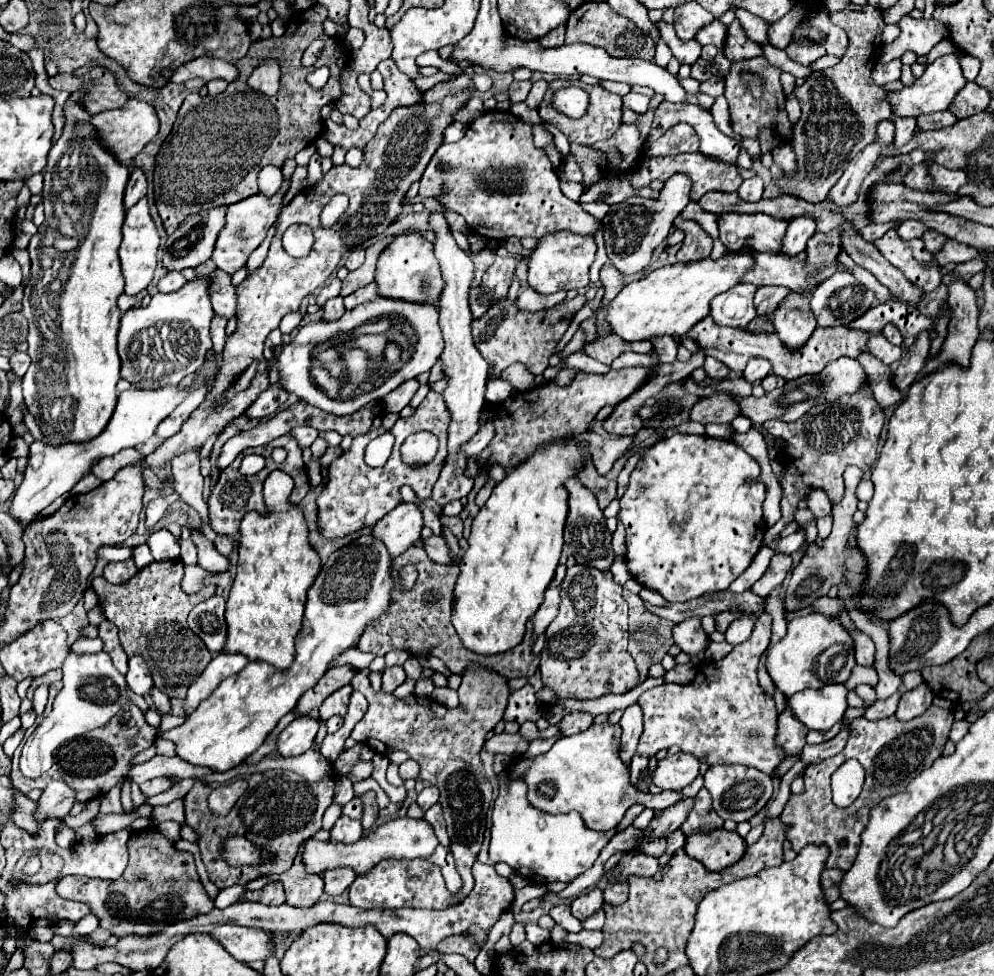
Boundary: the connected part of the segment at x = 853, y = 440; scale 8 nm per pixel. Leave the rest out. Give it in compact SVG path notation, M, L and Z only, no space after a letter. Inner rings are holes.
M866 385L858 395L842 395L834 403L820 403L812 407L802 419L794 423L784 421L768 421L764 429L774 437L782 437L788 441L783 455L784 476L782 485L782 519L766 531L764 545L770 545L774 537L782 533L782 529L794 521L794 513L798 503L806 495L808 489L822 487L832 503L838 503L844 495L842 487L842 473L848 465L862 467L862 471L870 471L878 459L878 437L884 427L884 413L876 403L870 387ZM822 451L822 453L820 453Z

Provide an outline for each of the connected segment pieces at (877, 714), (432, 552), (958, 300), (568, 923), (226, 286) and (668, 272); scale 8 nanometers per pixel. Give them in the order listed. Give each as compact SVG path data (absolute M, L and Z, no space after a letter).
M904 686L886 700L877 700L874 705L866 709L863 717L869 721L883 719L895 714Z
M432 535L430 539L424 539L424 549L428 553L428 557L436 563L446 563L446 565L458 565L460 563L460 555L458 557L452 557L450 555L450 547L446 545L446 539L444 537L436 537Z
M954 271L944 273L942 283L948 283L954 317L948 325L948 337L940 355L934 361L926 363L924 373L932 373L944 363L960 363L962 367L966 367L970 361L972 345L978 339L978 307L972 287L962 277L956 277Z
M560 903L560 905L552 907L550 915L552 915L552 919L556 919L556 923L558 923L560 927L564 927L566 931L570 931L570 933L582 931L582 921L572 915L568 903Z
M216 269L210 283L210 297L216 315L224 319L232 319L236 315L236 287L228 273Z
M742 247L740 251L726 251L720 259L700 259L698 263L674 263L658 267L646 277L632 281L612 299L608 309L608 323L616 335L624 341L642 341L662 335L686 335L700 319L710 313L710 301L730 287L738 285L740 279L754 267L754 251Z

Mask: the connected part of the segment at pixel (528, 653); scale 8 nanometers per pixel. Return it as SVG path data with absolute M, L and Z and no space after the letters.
M528 621L526 635L524 635L522 643L516 649L506 651L504 655L490 655L490 657L486 657L484 665L492 667L494 671L498 671L500 675L504 675L508 679L530 677L536 671L536 667L538 667L538 657L532 657L530 633L532 633L532 623Z

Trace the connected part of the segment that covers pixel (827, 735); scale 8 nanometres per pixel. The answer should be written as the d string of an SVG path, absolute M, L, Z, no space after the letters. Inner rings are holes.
M840 723L834 725L832 729L828 729L828 731L810 731L808 737L806 737L806 743L822 743L822 741L828 741L828 739L832 739L838 731L840 731Z

